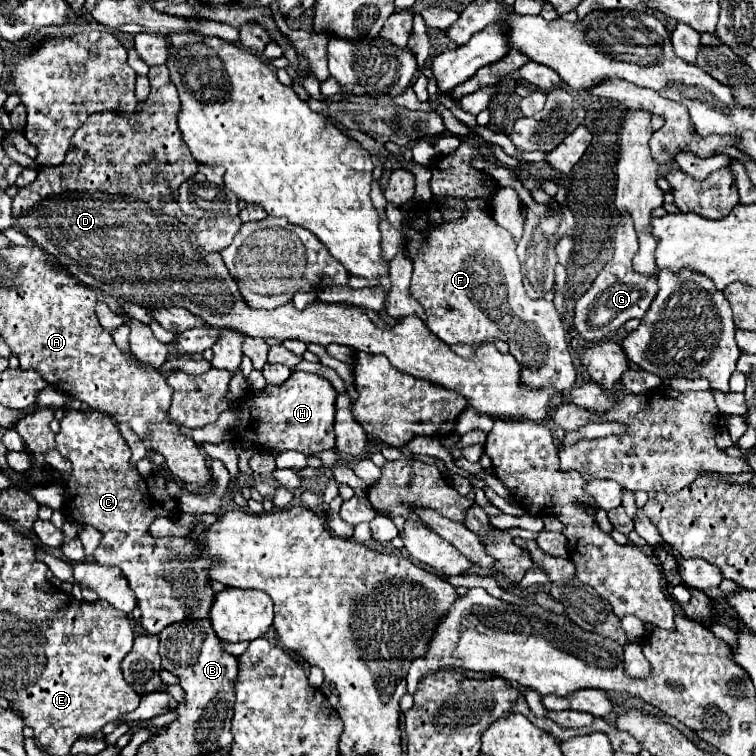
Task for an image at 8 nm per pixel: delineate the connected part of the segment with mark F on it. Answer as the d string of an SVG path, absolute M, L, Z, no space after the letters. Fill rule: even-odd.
M435 198L429 202L429 212L415 212L407 222L405 248L413 260L413 280L411 294L427 312L429 330L439 336L445 344L469 344L479 346L493 340L505 340L511 354L521 364L523 384L531 388L559 388L569 392L575 384L575 366L565 342L565 332L559 314L547 300L533 300L527 296L521 282L521 268L515 254L515 242L511 234L501 228L491 212L485 212L485 202L481 200L451 200Z

